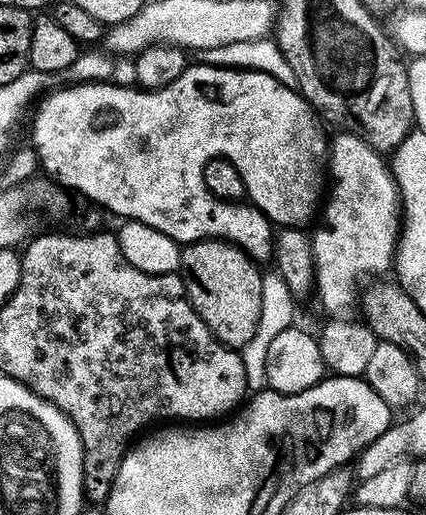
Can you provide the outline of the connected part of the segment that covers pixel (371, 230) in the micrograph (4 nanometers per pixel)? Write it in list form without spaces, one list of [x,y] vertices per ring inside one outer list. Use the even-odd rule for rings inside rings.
[[[336,133],[340,135],[331,136],[330,146],[328,149],[328,161],[326,164],[326,175],[330,182],[326,187],[326,198],[322,203],[322,210],[319,212],[318,220],[320,224],[316,227],[316,232],[312,231],[310,238],[313,249],[313,265],[315,267],[315,284],[314,284],[314,295],[320,298],[320,303],[329,312],[327,313],[332,317],[340,317],[348,311],[352,306],[356,307],[358,303],[358,290],[356,286],[359,285],[363,279],[368,279],[371,275],[384,275],[393,270],[394,260],[396,258],[396,245],[400,241],[400,229],[402,226],[402,204],[400,201],[400,186],[396,184],[396,179],[392,175],[391,166],[386,162],[385,156],[381,152],[375,151],[364,139],[360,138],[359,135],[351,133]]]

